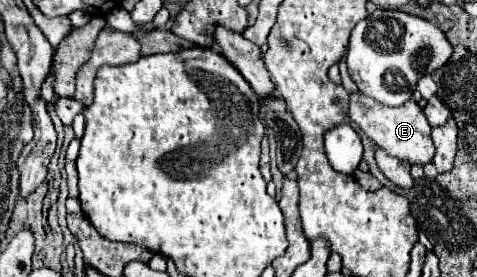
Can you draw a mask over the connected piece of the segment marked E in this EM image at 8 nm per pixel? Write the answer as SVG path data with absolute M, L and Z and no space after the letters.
M351 92L347 118L355 122L379 148L387 150L391 156L397 156L411 164L429 164L433 160L435 146L431 140L431 126L415 100L409 100L397 108L389 108L365 96L363 92Z

